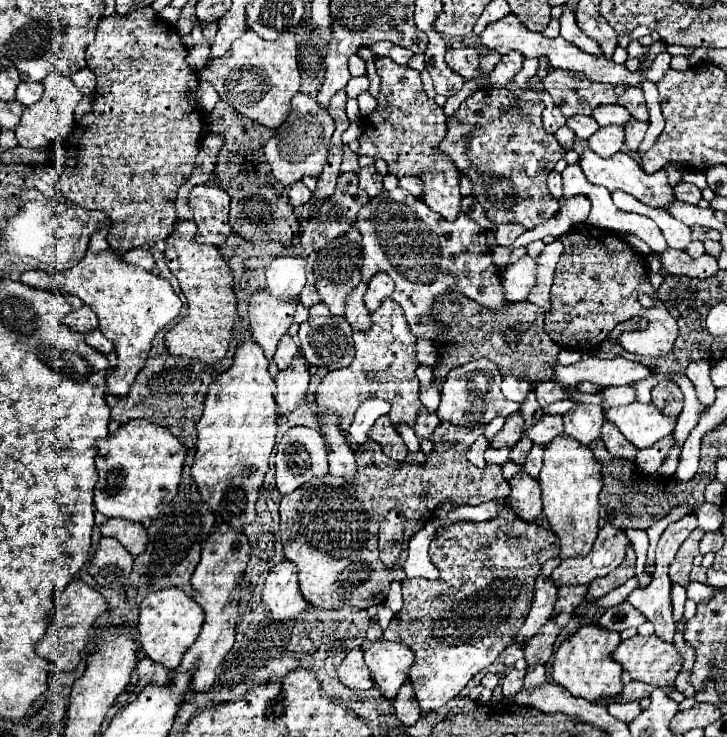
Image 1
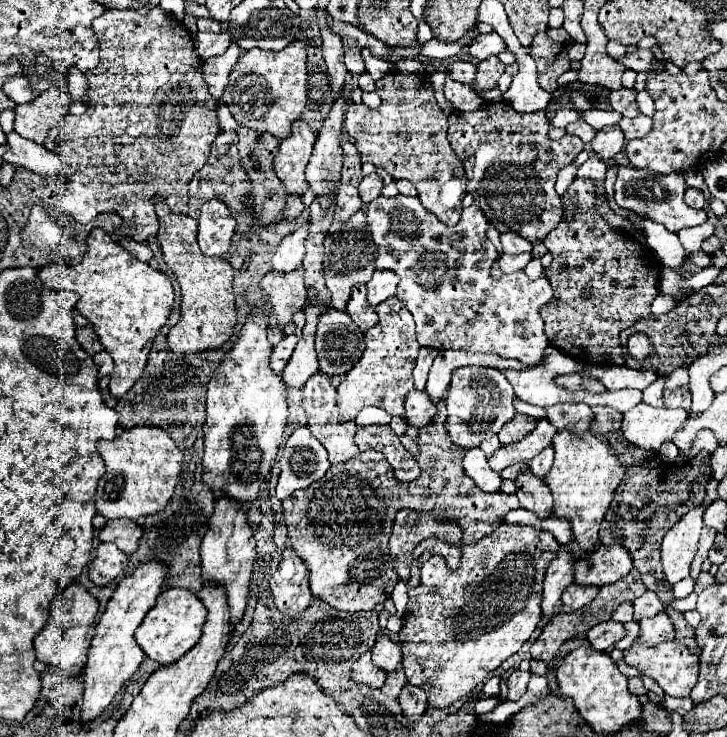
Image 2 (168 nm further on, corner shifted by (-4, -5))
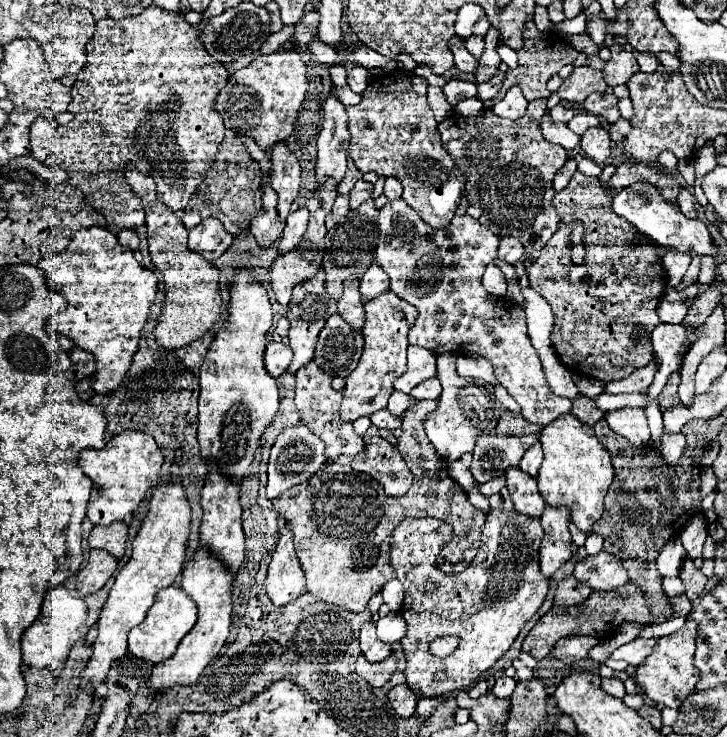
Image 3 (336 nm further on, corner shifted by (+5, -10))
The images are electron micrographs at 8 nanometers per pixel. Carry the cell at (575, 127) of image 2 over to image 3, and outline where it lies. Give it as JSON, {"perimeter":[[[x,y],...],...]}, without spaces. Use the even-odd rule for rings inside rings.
{"perimeter":[[[544,114],[540,120],[540,130],[542,136],[550,142],[550,144],[560,144],[566,150],[574,150],[580,144],[580,136],[574,134],[564,122],[554,122],[550,118],[550,114]]]}

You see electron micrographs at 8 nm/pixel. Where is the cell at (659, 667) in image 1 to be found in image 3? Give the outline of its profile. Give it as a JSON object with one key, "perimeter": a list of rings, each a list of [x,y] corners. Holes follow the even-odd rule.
{"perimeter":[[[688,618],[686,624],[678,632],[658,638],[654,652],[648,656],[648,660],[642,666],[638,666],[634,680],[654,704],[666,704],[668,708],[680,708],[680,704],[694,692],[694,686],[700,680],[700,674],[696,672],[696,666],[694,666],[696,628],[698,628],[696,620]]]}

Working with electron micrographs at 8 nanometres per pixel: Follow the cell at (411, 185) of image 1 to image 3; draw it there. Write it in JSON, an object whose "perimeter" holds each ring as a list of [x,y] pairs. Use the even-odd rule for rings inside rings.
{"perimeter":[[[386,178],[386,186],[384,186],[384,196],[388,200],[398,200],[402,196],[402,184],[396,178]]]}

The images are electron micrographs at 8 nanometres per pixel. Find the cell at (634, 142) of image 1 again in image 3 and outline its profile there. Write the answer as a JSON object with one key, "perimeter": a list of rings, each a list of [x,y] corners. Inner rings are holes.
{"perimeter":[[[620,118],[618,122],[614,122],[614,124],[608,126],[608,132],[610,132],[610,140],[612,142],[622,142],[628,136],[628,132],[630,132],[630,122],[624,120],[624,118]]]}

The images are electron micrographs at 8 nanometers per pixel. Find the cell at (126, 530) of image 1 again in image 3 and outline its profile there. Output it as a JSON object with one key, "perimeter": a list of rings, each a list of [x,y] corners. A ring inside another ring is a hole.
{"perimeter":[[[112,522],[110,526],[94,526],[88,536],[88,544],[90,548],[110,552],[114,558],[122,558],[126,538],[128,538],[128,526],[124,522]]]}

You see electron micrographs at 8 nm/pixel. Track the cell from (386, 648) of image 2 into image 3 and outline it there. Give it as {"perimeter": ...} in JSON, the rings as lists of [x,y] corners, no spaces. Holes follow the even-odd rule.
{"perimeter":[[[366,622],[360,628],[360,648],[368,662],[380,662],[392,652],[392,648],[376,636],[376,626],[372,622]]]}

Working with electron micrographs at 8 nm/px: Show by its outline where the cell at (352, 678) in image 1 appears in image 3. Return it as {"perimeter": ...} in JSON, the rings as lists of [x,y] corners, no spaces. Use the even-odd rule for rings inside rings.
{"perimeter":[[[360,656],[358,662],[356,662],[356,672],[358,672],[366,682],[370,682],[372,686],[382,688],[382,686],[390,680],[390,676],[396,672],[396,658],[394,658],[394,656],[388,656],[388,658],[382,660],[382,662],[370,664],[364,656]]]}

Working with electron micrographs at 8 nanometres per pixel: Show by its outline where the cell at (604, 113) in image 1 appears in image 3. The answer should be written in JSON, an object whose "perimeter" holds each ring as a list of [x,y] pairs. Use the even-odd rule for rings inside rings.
{"perimeter":[[[588,112],[576,114],[576,116],[574,116],[574,120],[572,120],[572,122],[568,122],[568,128],[570,128],[572,132],[576,132],[578,136],[582,136],[582,134],[584,134],[588,128],[592,128],[592,126],[600,126],[600,120],[598,120],[596,116],[588,114]]]}

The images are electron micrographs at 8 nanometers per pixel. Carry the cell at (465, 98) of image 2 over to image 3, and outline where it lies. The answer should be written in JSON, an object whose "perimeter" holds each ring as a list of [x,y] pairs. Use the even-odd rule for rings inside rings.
{"perimeter":[[[470,98],[470,100],[462,100],[460,104],[456,104],[454,108],[458,114],[462,116],[478,116],[482,112],[482,102],[478,98]]]}

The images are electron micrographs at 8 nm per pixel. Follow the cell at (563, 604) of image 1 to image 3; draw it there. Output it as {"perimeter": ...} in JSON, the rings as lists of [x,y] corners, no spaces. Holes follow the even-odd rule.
{"perimeter":[[[574,574],[566,576],[564,580],[558,582],[558,588],[556,588],[556,596],[554,596],[554,604],[556,606],[572,606],[572,604],[580,604],[588,598],[592,590],[588,590],[586,584],[580,584]]]}

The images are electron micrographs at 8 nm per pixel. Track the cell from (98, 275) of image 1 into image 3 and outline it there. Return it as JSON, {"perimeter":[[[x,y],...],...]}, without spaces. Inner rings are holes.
{"perimeter":[[[86,228],[86,230],[74,232],[68,248],[64,252],[46,254],[38,261],[37,267],[46,274],[48,290],[62,294],[64,300],[68,302],[64,312],[54,314],[48,320],[48,330],[54,336],[62,334],[62,336],[70,338],[78,348],[82,348],[94,356],[96,372],[92,378],[92,388],[96,394],[114,392],[118,388],[118,384],[122,382],[124,374],[128,372],[132,356],[136,354],[140,330],[146,324],[146,318],[150,314],[150,306],[152,306],[156,290],[158,290],[156,276],[150,270],[142,268],[138,264],[138,260],[134,258],[134,252],[130,248],[124,248],[118,242],[118,238],[106,228]]]}

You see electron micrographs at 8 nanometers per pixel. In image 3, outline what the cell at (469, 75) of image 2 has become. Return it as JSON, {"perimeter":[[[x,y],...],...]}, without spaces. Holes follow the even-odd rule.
{"perimeter":[[[450,80],[442,90],[444,90],[446,100],[448,100],[448,104],[450,104],[452,108],[454,108],[460,100],[464,100],[464,98],[474,98],[476,96],[476,84],[462,82],[462,80]]]}

